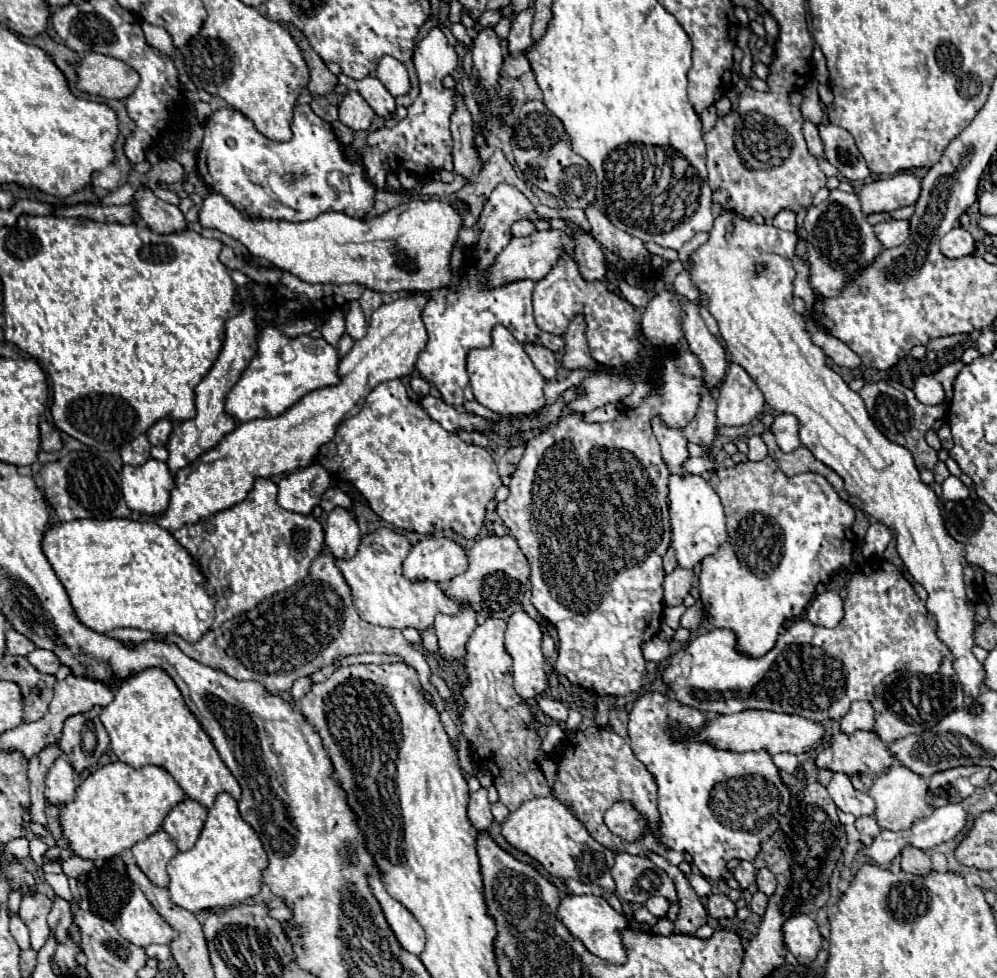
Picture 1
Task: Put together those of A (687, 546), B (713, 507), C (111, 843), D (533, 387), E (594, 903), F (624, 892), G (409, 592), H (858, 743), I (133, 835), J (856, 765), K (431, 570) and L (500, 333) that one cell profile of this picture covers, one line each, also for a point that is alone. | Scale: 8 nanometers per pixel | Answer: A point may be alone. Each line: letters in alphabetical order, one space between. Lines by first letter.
A B
C I
D L
E
F
G
H J
K

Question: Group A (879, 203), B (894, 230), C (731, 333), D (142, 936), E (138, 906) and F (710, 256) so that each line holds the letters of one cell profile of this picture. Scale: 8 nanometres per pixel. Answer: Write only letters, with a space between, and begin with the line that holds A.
A
B
C F
D E

